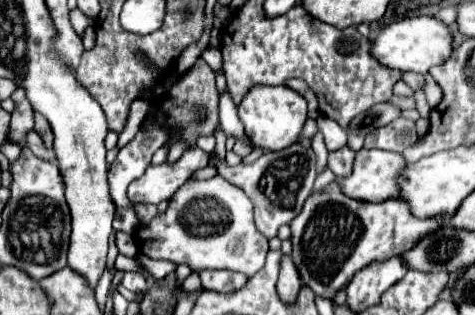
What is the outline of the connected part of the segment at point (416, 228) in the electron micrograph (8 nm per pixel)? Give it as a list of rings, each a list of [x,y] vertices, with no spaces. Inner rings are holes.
[[[335,181],[325,191],[313,193],[305,201],[303,211],[291,221],[291,257],[307,287],[311,287],[317,297],[333,299],[357,271],[375,261],[385,261],[405,253],[447,221],[443,217],[415,219],[407,203],[401,199],[367,203],[349,199],[339,189],[341,187]]]

